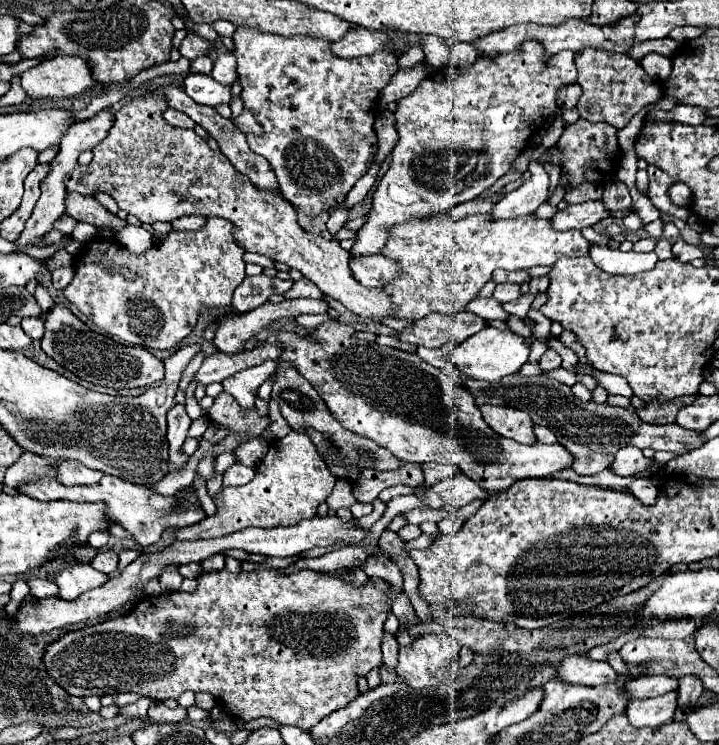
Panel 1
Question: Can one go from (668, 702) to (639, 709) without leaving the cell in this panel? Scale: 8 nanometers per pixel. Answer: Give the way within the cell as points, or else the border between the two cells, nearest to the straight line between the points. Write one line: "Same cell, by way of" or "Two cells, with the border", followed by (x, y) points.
Same cell, by way of (654, 704)

